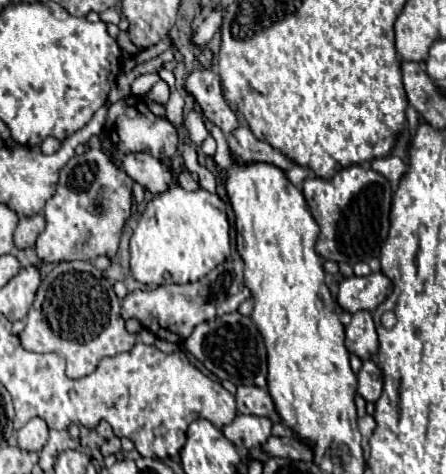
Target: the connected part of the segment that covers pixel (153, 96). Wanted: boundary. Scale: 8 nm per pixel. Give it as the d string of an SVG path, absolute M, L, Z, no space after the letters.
M159 81L159 83L155 83L155 87L149 91L147 99L149 99L149 101L157 101L157 103L161 103L161 105L167 105L169 95L171 95L169 85L167 85L165 81Z

